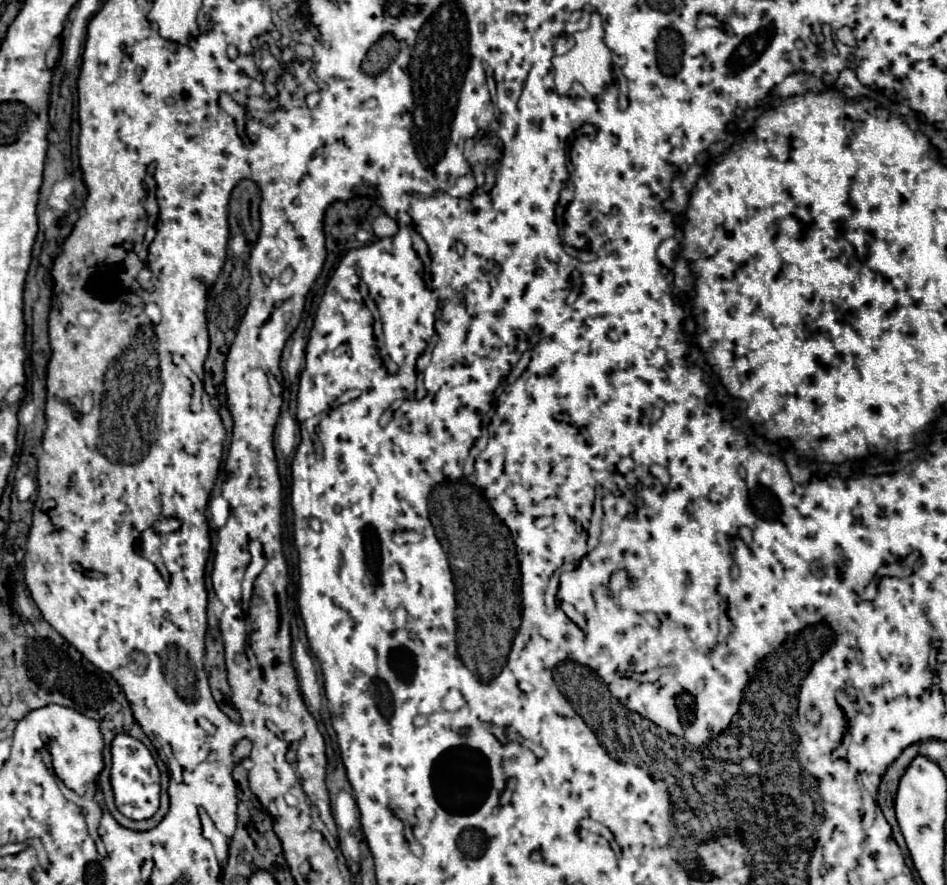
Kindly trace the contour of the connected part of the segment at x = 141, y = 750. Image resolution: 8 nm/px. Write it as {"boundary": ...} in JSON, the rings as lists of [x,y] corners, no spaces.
{"boundary":[[[117,735],[111,743],[113,767],[111,767],[111,785],[115,793],[117,809],[129,819],[149,819],[159,809],[161,797],[161,773],[151,755],[151,751],[131,735]]]}

